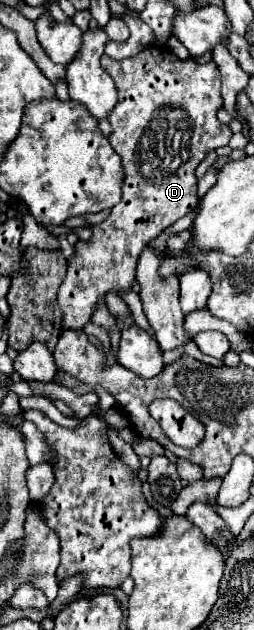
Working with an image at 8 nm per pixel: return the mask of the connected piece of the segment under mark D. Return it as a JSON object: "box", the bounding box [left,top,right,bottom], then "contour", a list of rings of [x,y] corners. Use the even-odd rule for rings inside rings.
{"box":[58,46,232,330],"contour":[[[146,46],[140,54],[126,60],[112,60],[106,54],[102,56],[104,70],[112,76],[118,88],[118,106],[110,112],[108,120],[112,124],[112,136],[108,138],[116,154],[124,164],[124,196],[116,208],[110,210],[110,216],[90,226],[92,238],[88,242],[78,240],[74,244],[74,254],[68,258],[68,270],[64,282],[58,290],[58,304],[64,316],[64,328],[80,330],[92,316],[96,304],[104,298],[108,290],[130,290],[136,276],[136,262],[140,252],[146,248],[148,240],[156,238],[164,228],[174,224],[178,218],[198,206],[198,190],[194,170],[206,158],[208,152],[226,146],[232,132],[226,124],[220,124],[216,110],[222,106],[220,98],[220,70],[214,62],[198,64],[194,60],[178,60],[164,46]],[[186,116],[190,122],[190,140],[186,146]]]}

